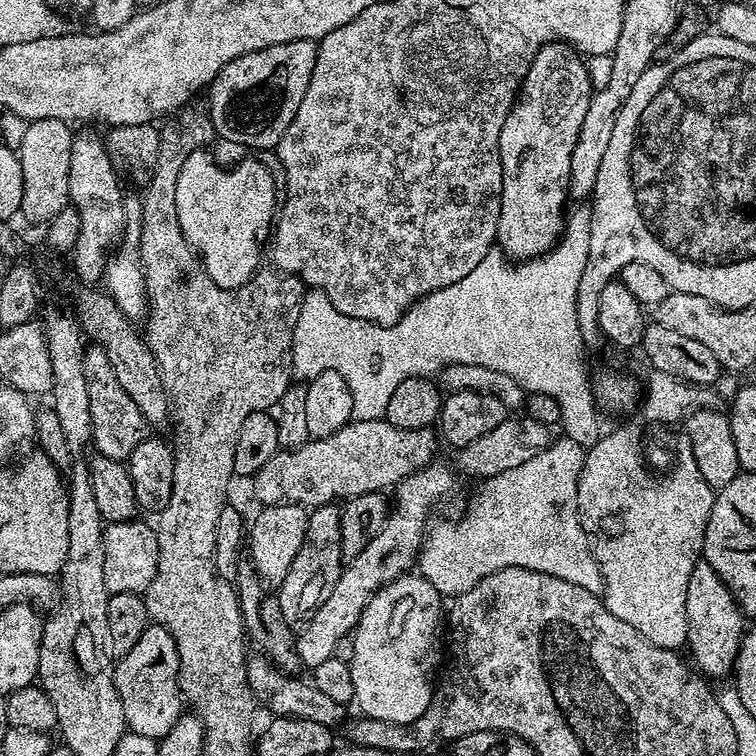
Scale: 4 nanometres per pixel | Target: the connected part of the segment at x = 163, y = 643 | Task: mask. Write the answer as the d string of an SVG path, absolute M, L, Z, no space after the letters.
M152 622L138 638L130 654L119 657L112 670L112 681L122 702L122 714L127 731L142 734L154 741L171 737L172 727L180 720L180 663L178 646L162 625Z

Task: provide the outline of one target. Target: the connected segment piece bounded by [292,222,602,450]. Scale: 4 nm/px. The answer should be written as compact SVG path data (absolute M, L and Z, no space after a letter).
M586 222L569 223L562 239L552 251L535 260L510 263L499 247L493 246L459 282L416 301L396 324L383 328L380 324L367 324L364 320L342 314L326 298L315 290L305 291L302 310L298 314L298 326L294 326L292 343L292 370L297 377L311 378L323 372L335 372L342 377L352 395L352 414L357 420L383 420L390 397L406 378L435 377L448 364L487 366L507 374L522 386L525 393L550 395L561 408L559 423L564 426L563 435L590 449L600 441L601 413L596 407L593 381L588 380L584 369L586 345L578 330L578 282L582 270L586 270L586 258L590 258L590 226Z

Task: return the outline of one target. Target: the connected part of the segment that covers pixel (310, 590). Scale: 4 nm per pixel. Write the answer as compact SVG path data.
M324 504L309 511L306 522L306 538L302 538L302 550L298 550L290 566L290 574L278 586L278 599L282 606L282 618L286 618L293 630L299 630L314 618L314 614L334 594L334 586L342 571L342 530L340 511L336 504Z

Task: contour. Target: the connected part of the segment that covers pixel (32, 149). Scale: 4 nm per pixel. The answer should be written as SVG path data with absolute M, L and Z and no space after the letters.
M46 118L29 121L25 137L16 153L22 166L23 194L21 217L46 224L69 207L70 146L74 135L71 125L62 119Z

